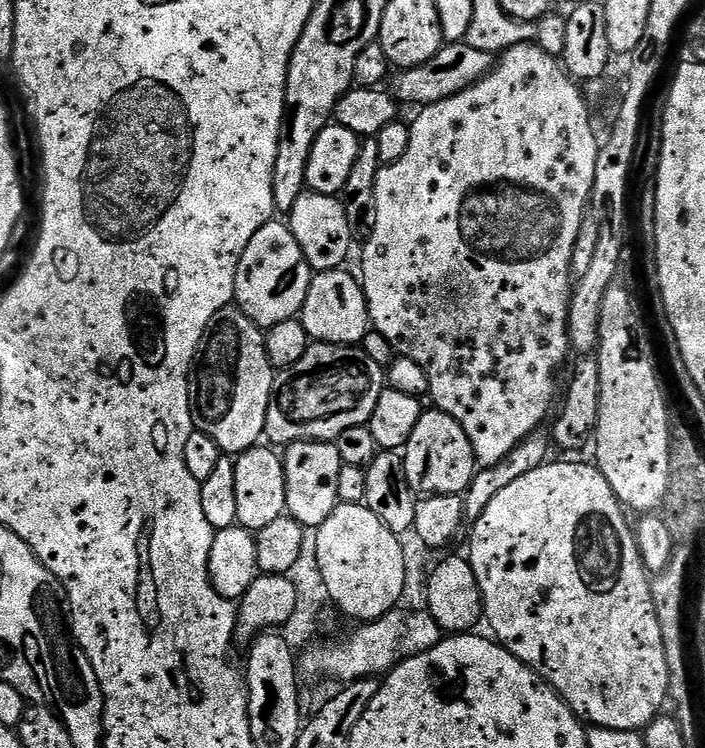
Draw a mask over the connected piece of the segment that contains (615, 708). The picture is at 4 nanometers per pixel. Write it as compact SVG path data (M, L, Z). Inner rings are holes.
M545 462L540 468L522 474L517 481L499 490L496 497L482 510L481 516L472 527L472 541L468 544L466 559L474 570L474 578L480 587L482 616L492 627L491 635L514 658L518 658L533 672L543 676L556 692L566 701L577 716L589 725L623 732L640 732L661 715L664 702L669 699L668 670L664 653L662 626L655 612L654 598L651 596L653 577L644 564L640 547L636 541L633 525L628 525L629 513L614 494L610 482L600 473L595 463L552 464Z

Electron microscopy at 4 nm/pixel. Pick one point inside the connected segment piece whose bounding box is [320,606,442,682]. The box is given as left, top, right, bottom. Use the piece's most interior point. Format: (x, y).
(377, 646)

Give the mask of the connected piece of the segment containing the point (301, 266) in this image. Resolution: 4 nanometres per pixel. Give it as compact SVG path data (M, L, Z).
M269 220L266 226L262 226L262 230L258 230L258 234L254 234L254 238L250 238L250 246L246 246L240 255L236 275L235 303L255 324L265 329L274 327L278 322L299 317L314 275L291 227L287 223L279 224L278 220Z

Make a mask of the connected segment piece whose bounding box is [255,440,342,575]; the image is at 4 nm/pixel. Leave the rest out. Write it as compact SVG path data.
M299 440L283 449L284 477L286 478L286 512L288 516L275 519L258 532L256 549L262 574L287 575L300 557L305 529L317 529L330 518L330 514L341 503L338 494L339 472L342 461L335 443L326 440Z

